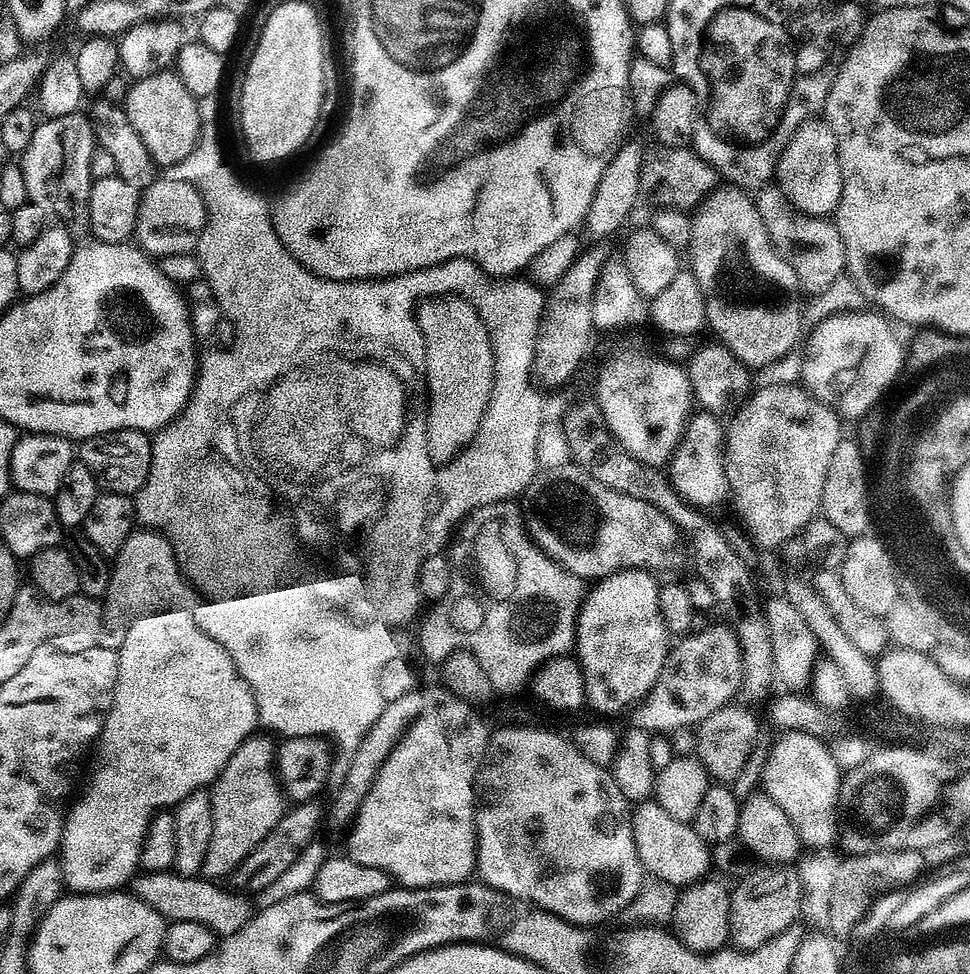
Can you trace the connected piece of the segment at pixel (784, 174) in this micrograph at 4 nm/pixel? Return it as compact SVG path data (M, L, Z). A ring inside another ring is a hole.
M813 118L796 131L780 160L778 187L784 193L784 199L807 216L835 217L844 197L844 175L840 147L827 119Z

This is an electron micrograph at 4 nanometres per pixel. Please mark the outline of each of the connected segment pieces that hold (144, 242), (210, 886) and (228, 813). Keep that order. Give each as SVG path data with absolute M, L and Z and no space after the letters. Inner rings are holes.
M184 179L156 180L148 189L143 189L135 239L149 257L193 255L200 247L207 226L208 207L204 204L204 195Z
M148 874L143 877L145 880L137 879L134 888L135 895L146 901L154 910L158 910L161 916L169 921L185 920L186 922L202 922L207 928L212 929L217 934L231 934L242 930L252 919L254 907L244 896L231 896L228 892L223 892L219 888L219 883L208 878L185 878L179 874Z
M253 735L245 739L244 743L227 757L228 765L223 765L218 779L211 785L210 799L212 802L212 837L210 850L206 854L203 875L208 878L226 877L232 874L243 862L247 855L260 842L267 838L275 824L286 813L286 796L282 791L281 781L274 771L274 744L273 741L263 740Z

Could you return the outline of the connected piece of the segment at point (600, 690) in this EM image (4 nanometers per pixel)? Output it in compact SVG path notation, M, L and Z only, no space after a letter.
M633 570L630 572L619 572L616 576L610 576L606 580L599 581L595 585L596 588L587 593L584 607L580 610L580 617L576 623L576 639L578 643L575 645L574 652L578 657L578 663L580 668L584 672L584 684L588 687L588 694L586 697L587 707L592 707L596 712L620 712L623 708L635 709L637 705L643 702L647 696L655 688L655 684L659 680L659 676L662 674L665 666L667 665L669 653L670 653L670 633L666 622L662 618L662 602L660 601L660 589L659 583L652 584L653 573L648 570Z

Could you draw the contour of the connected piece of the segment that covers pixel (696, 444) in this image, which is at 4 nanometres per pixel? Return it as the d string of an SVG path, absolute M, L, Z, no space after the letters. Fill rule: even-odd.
M701 411L688 421L684 441L676 447L670 461L670 477L681 499L696 510L707 510L711 504L729 503L730 485L726 467L726 428L713 413Z

